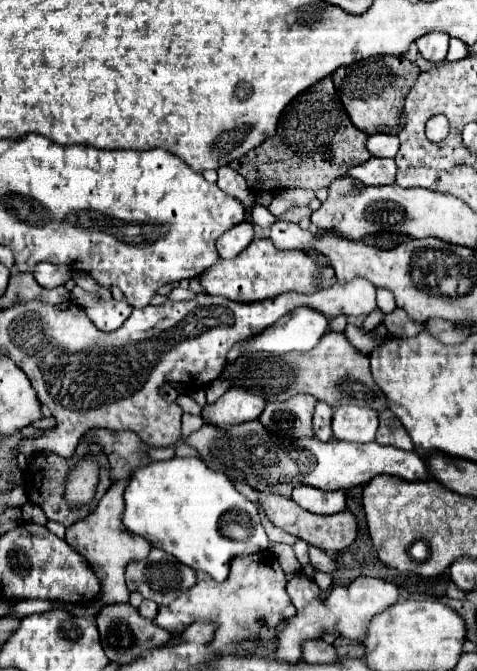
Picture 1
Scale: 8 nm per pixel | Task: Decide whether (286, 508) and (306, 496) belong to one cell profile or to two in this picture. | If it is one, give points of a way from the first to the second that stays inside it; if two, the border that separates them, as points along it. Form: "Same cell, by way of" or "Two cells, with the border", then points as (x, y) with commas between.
Two cells, with the border (291, 497), (301, 508), (313, 512), (313, 514), (331, 515), (346, 509)

